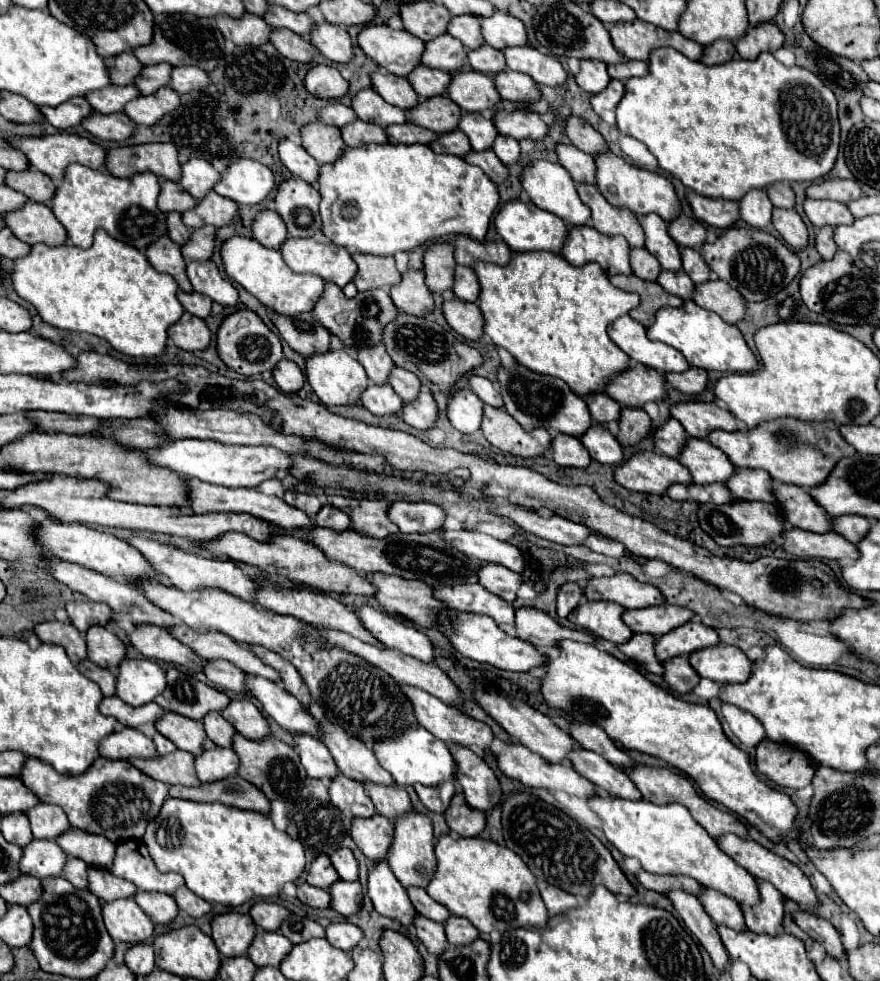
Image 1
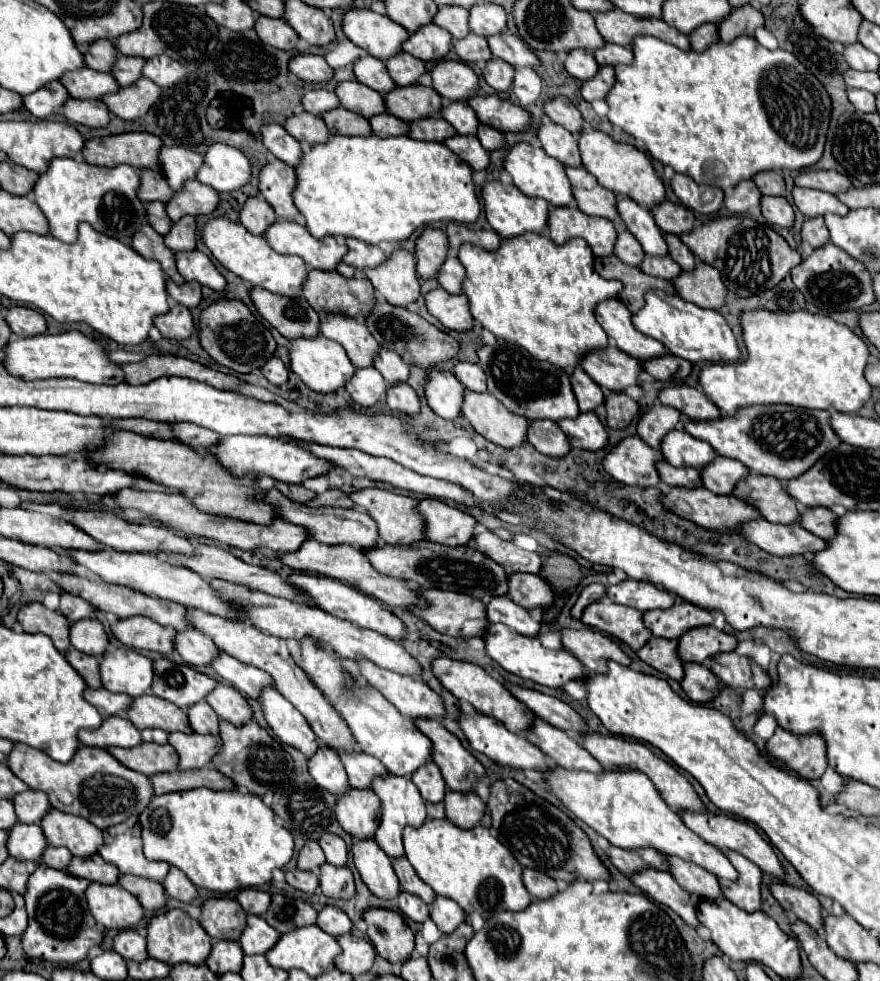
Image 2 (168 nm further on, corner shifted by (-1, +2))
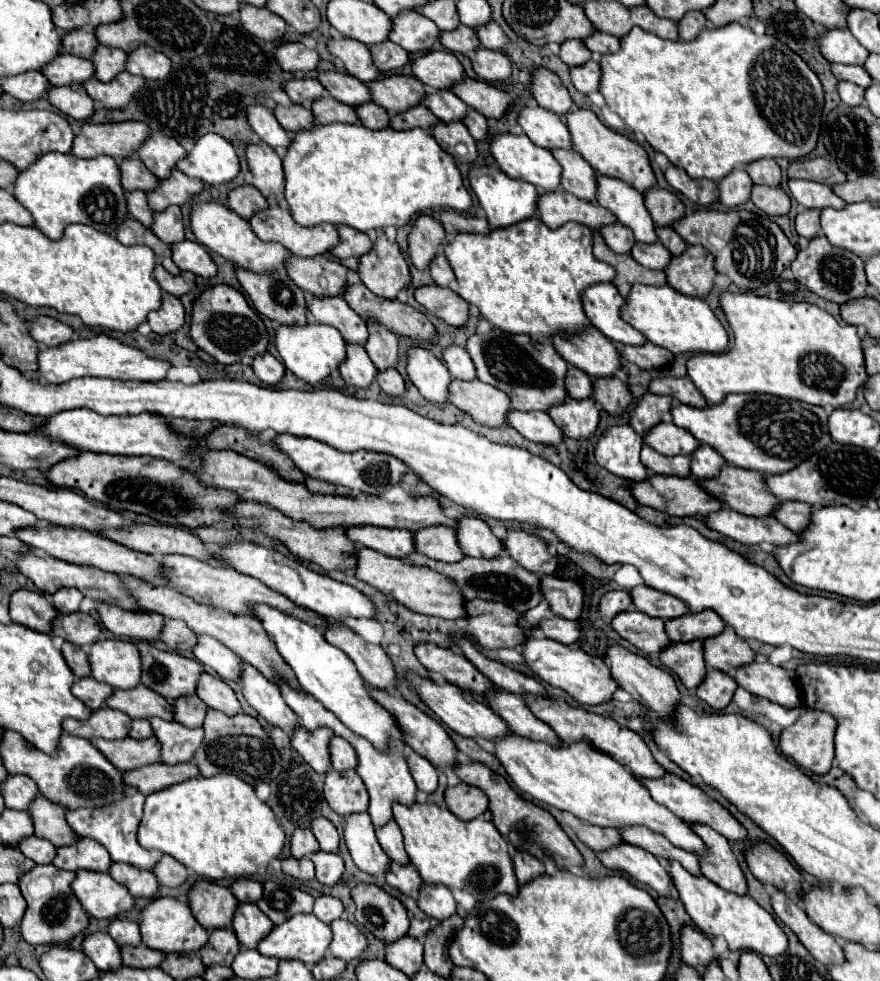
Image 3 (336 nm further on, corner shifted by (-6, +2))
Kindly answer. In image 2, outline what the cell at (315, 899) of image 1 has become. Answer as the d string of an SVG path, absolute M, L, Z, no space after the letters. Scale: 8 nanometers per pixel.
M287 869L285 881L303 893L315 893L319 887L319 877L311 871L301 871L301 869Z

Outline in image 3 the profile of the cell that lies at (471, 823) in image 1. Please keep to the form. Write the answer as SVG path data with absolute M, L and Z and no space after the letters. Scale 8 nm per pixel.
M466 783L446 789L446 807L462 821L472 821L488 811L488 797Z

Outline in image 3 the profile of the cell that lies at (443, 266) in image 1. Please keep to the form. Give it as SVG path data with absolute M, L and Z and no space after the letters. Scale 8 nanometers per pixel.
M420 215L408 235L410 261L416 269L428 269L430 261L444 247L444 243L448 243L448 237L440 221L430 215Z

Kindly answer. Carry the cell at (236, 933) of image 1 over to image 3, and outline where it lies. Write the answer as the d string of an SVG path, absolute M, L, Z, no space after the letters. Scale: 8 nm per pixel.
M210 881L196 883L188 893L188 899L194 919L208 931L230 927L236 907L240 905L230 889Z

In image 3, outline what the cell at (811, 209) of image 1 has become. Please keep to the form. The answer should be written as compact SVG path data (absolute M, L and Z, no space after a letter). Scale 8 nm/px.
M790 179L790 195L806 209L842 209L846 203L826 185L816 181L804 181L804 179Z

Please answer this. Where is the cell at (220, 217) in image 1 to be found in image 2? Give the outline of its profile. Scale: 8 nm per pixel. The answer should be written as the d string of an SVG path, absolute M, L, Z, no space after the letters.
M193 179L183 183L183 187L173 193L173 197L165 205L165 211L171 221L175 221L183 215L209 215L217 207L217 203L217 191Z

